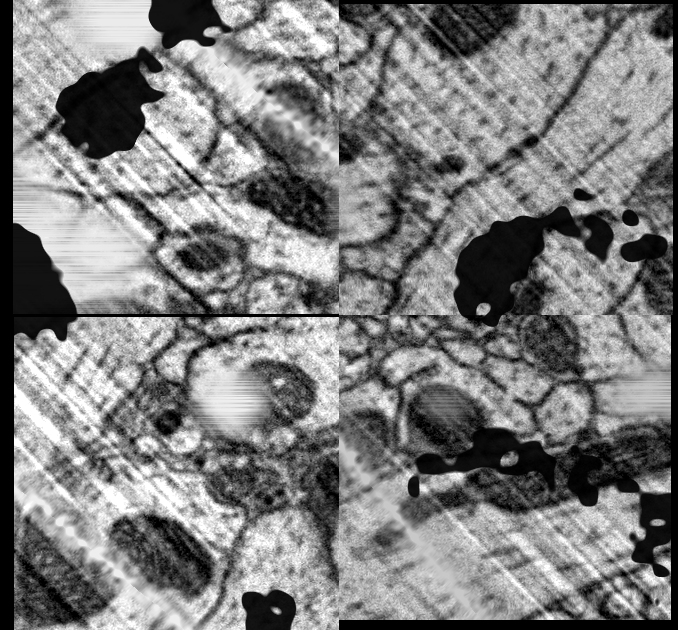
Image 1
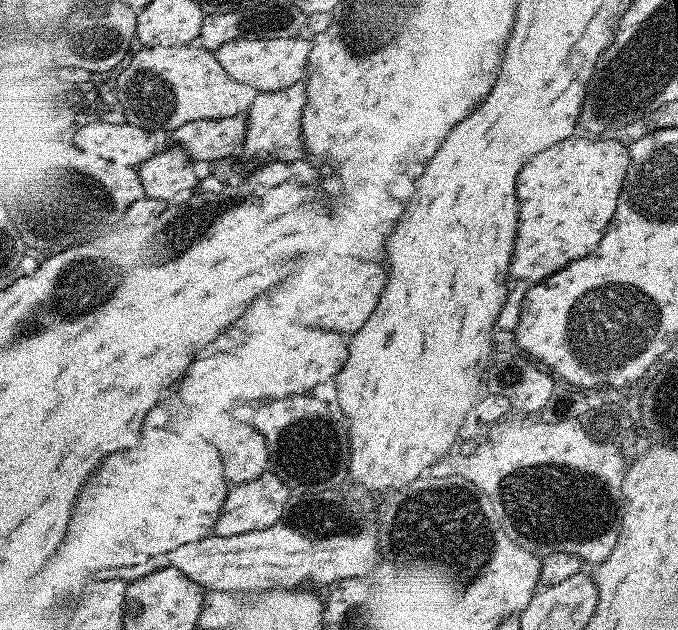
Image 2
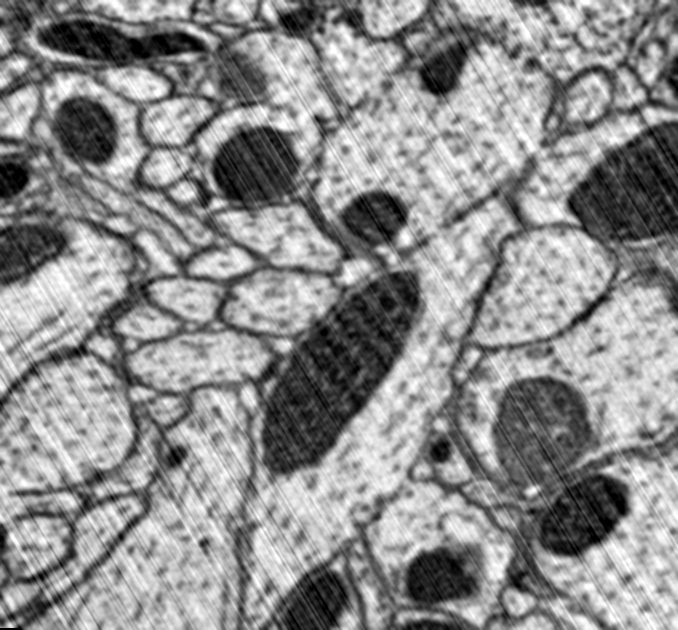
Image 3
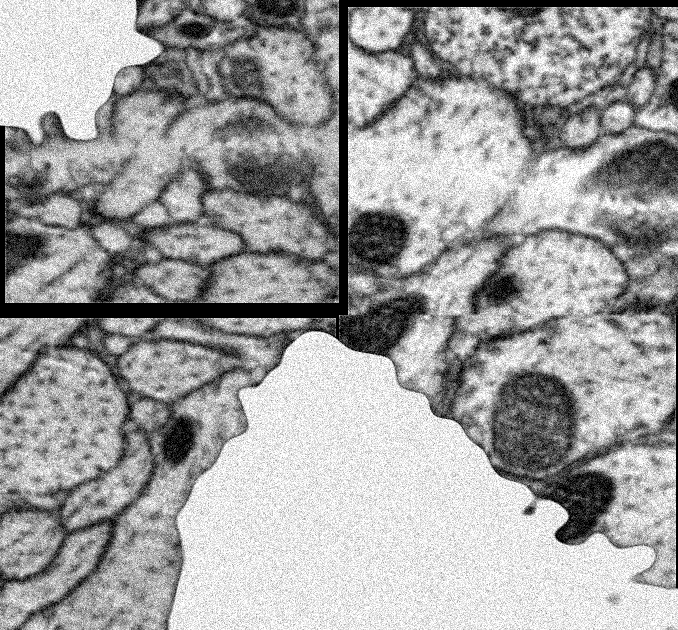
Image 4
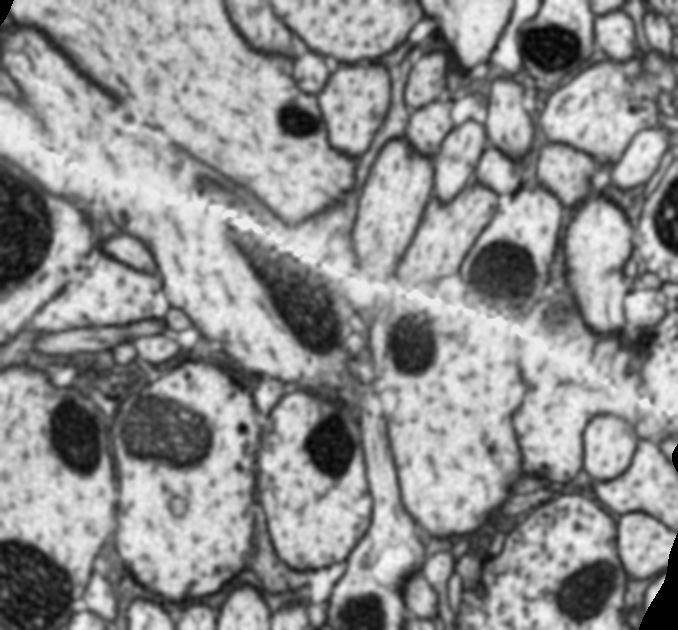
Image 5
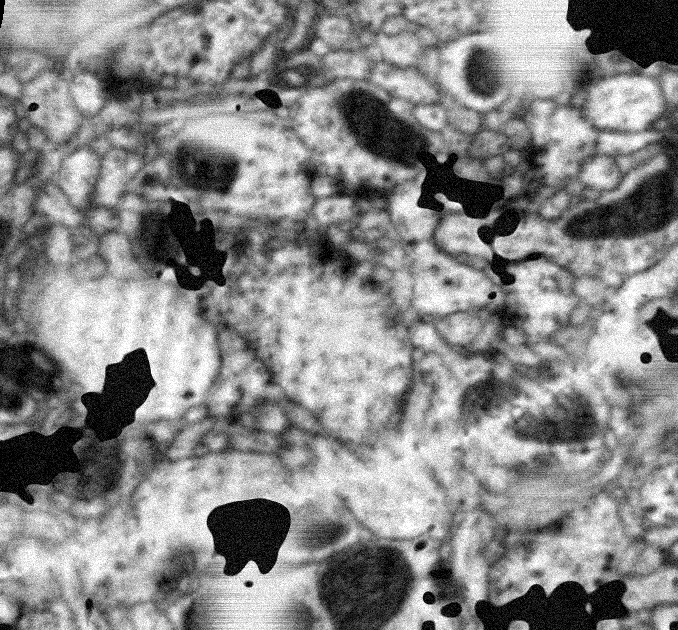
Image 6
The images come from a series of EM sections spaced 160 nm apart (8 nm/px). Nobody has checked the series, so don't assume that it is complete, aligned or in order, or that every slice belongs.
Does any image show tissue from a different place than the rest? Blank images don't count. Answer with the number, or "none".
6

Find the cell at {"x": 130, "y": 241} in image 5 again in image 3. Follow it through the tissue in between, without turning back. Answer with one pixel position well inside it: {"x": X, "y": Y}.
{"x": 378, "y": 608}

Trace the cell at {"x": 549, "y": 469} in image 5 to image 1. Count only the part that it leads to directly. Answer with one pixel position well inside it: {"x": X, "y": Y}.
{"x": 663, "y": 340}

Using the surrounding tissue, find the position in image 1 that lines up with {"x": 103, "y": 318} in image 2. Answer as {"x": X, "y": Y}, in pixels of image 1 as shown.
{"x": 442, "y": 547}

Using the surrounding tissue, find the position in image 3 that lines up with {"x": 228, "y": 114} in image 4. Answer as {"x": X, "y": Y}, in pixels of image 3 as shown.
{"x": 235, "y": 125}

